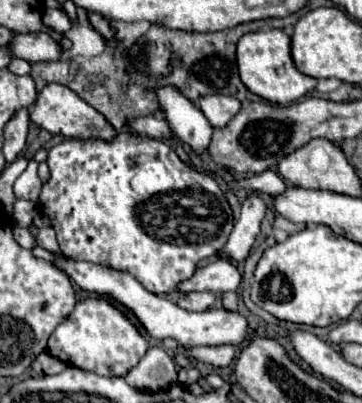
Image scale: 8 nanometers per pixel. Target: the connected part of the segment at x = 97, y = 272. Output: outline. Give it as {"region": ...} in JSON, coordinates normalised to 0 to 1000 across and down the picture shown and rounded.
{"region":[[[157,633],[146,658],[169,667],[191,692],[202,692],[229,722],[312,737],[323,752],[351,762],[423,841],[445,846],[456,836],[478,836],[506,861],[544,861],[544,856],[616,856],[616,851],[655,856],[682,836],[682,797],[660,777],[633,777],[622,767],[572,767],[555,777],[500,767],[489,752],[472,752],[456,737],[401,722],[401,712],[390,712],[390,702],[378,702],[367,682],[345,672],[318,672],[307,663],[262,658],[246,648],[207,648],[207,643],[180,643],[174,633]]]}

